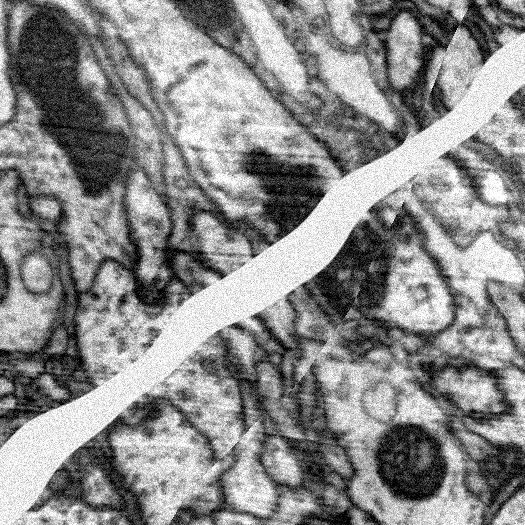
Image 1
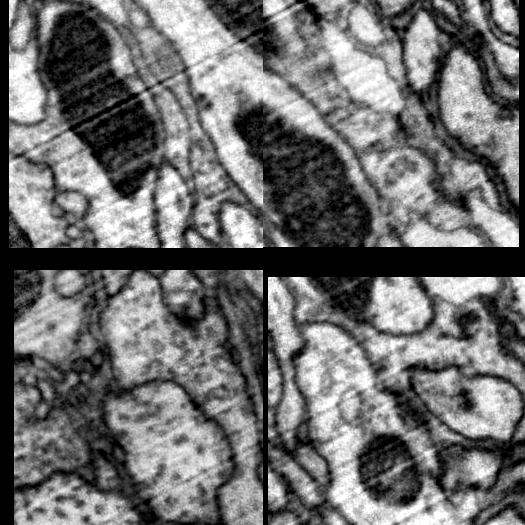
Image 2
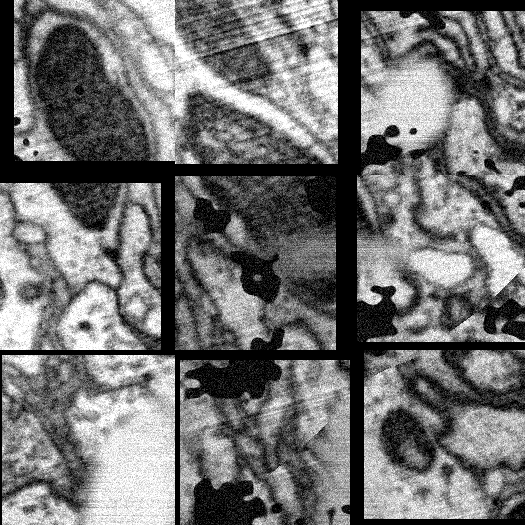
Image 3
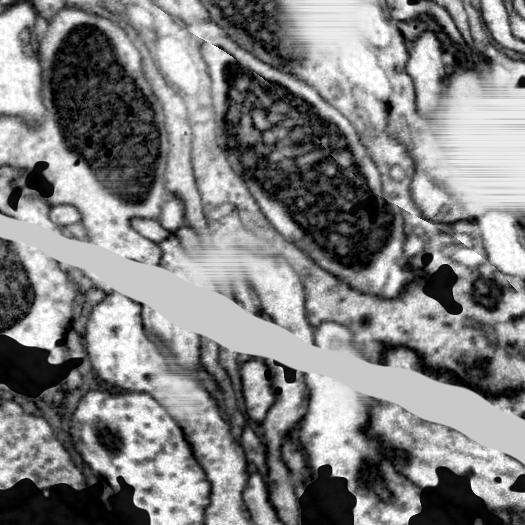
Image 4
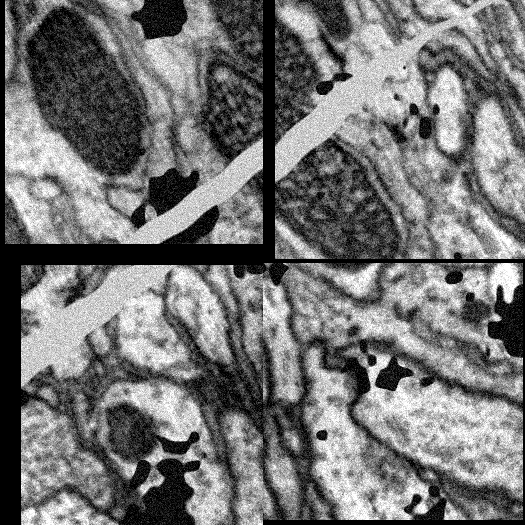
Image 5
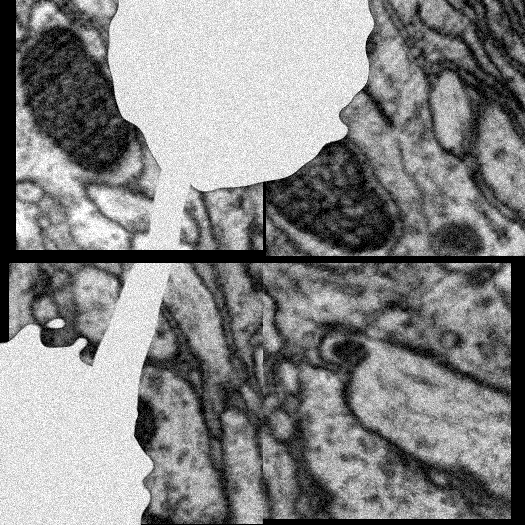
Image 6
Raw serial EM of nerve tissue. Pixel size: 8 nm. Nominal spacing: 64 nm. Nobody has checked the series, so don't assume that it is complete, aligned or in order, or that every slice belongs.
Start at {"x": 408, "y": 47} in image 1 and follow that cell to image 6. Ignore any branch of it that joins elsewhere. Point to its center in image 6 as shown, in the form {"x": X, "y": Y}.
{"x": 451, "y": 109}

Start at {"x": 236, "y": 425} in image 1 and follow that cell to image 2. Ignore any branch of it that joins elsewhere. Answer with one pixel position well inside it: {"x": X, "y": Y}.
{"x": 148, "y": 342}

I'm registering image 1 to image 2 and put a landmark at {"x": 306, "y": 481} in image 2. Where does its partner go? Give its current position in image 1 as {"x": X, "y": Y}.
{"x": 320, "y": 469}

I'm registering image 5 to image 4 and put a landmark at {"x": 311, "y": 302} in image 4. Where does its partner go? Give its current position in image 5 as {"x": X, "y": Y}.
{"x": 301, "y": 310}

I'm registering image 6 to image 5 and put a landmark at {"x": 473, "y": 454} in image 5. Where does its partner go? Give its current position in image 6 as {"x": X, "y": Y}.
{"x": 491, "y": 459}

